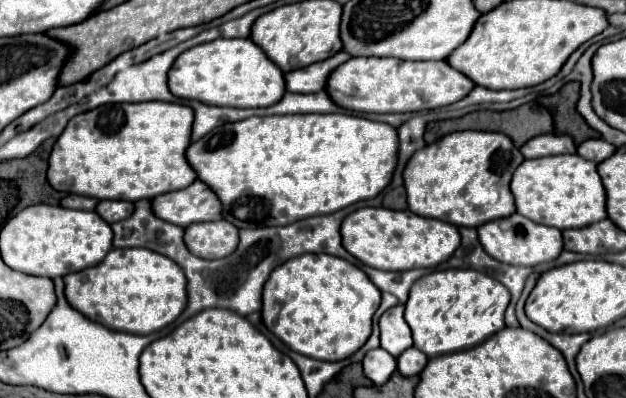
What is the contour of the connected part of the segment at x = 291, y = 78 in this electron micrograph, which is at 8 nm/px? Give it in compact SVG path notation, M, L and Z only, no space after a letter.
M341 51L341 53L335 53L333 57L329 57L325 61L319 61L319 63L313 63L305 69L285 73L287 91L291 91L291 93L319 93L319 91L325 91L329 75L349 59L351 59L351 55Z

